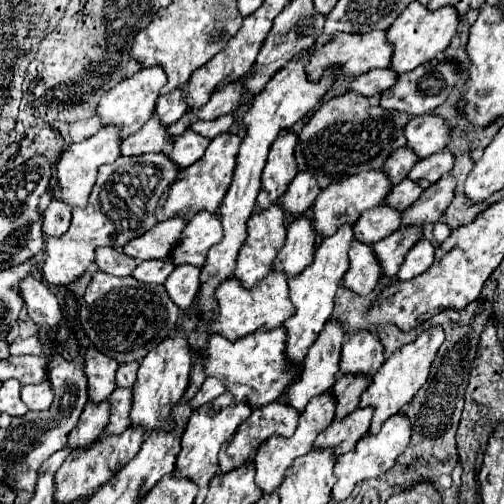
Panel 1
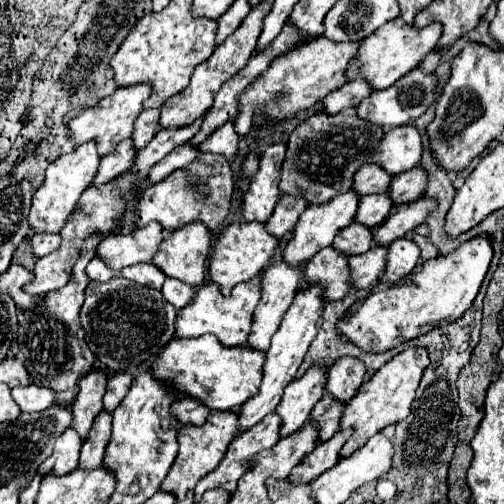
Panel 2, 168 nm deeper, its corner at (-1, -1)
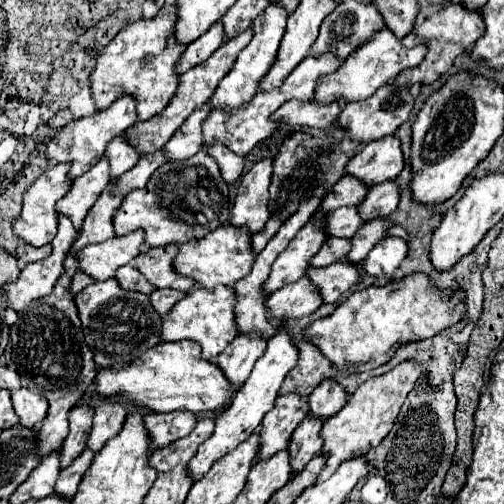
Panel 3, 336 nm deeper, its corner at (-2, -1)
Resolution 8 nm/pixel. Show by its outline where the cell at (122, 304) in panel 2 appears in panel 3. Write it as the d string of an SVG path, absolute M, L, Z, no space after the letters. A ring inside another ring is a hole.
M134 265L120 267L116 271L116 279L112 277L106 281L96 281L76 295L76 307L80 313L86 345L94 353L96 365L102 369L130 365L144 351L162 343L164 317L152 307L148 297L152 291L156 291L156 287L148 283L148 279ZM126 289L132 289L132 291L126 291ZM140 291L144 291L146 295Z

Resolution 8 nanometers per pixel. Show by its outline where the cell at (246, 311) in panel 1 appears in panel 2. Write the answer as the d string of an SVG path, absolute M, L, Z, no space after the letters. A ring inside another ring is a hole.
M247 281L233 287L231 295L221 295L215 283L205 283L197 289L195 299L177 311L179 319L175 323L177 337L199 337L205 333L213 333L225 347L239 347L247 341L251 329L253 309L259 303L259 283Z

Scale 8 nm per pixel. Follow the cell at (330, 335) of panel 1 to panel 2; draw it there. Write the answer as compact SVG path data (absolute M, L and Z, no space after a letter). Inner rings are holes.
M311 367L301 379L295 379L285 387L283 399L275 409L275 413L281 417L281 437L287 437L303 427L313 405L323 397L325 379L325 369Z

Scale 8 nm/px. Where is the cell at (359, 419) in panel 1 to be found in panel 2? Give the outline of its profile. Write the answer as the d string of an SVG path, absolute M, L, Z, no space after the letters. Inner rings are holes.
M339 431L335 433L329 441L319 443L307 457L303 463L299 463L291 475L287 477L287 481L299 485L299 483L311 483L313 479L317 479L321 473L325 473L327 469L331 469L337 461L339 461L339 451L345 445L345 441L349 439L351 431Z

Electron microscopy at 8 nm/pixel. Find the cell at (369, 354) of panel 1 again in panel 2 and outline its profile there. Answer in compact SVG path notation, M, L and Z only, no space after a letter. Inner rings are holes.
M341 357L333 367L327 369L325 391L333 399L345 403L357 393L357 389L365 381L365 375L365 365L361 361L353 357Z

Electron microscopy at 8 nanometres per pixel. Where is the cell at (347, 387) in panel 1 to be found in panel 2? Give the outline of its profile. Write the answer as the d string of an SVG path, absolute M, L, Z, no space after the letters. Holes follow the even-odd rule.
M323 395L313 407L309 421L319 427L319 441L327 441L339 431L339 417L343 415L343 407L345 403L339 403L329 395Z

